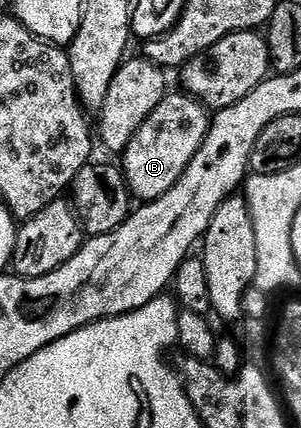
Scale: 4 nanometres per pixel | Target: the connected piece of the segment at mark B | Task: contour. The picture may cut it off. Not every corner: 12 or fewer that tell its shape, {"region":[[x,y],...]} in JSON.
{"region":[[169,92],[121,169],[140,203],[165,196],[197,156],[207,107]]}

